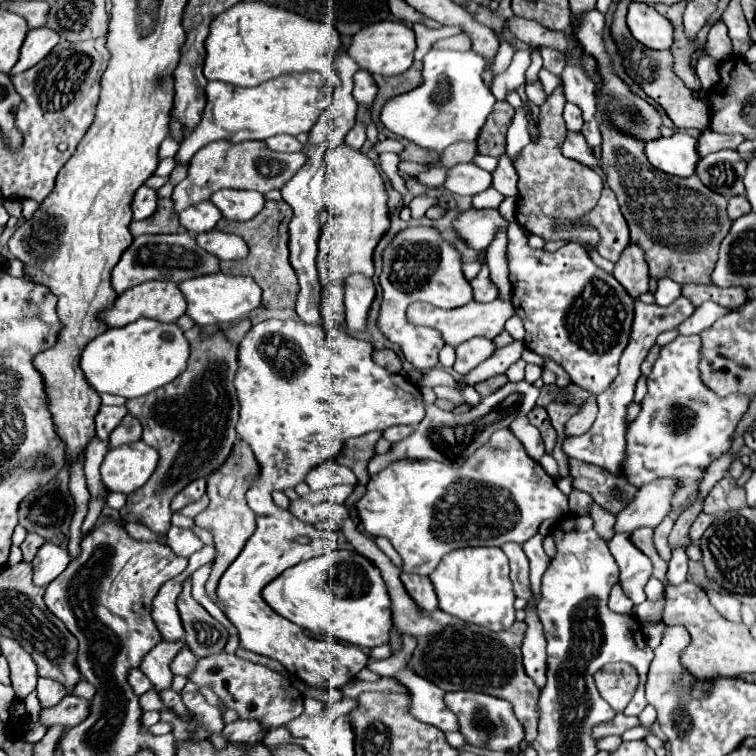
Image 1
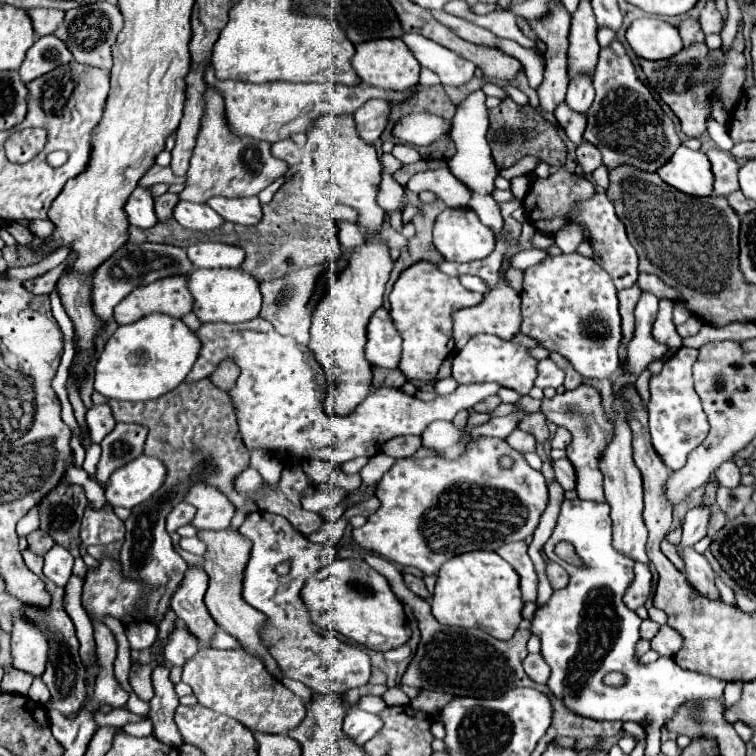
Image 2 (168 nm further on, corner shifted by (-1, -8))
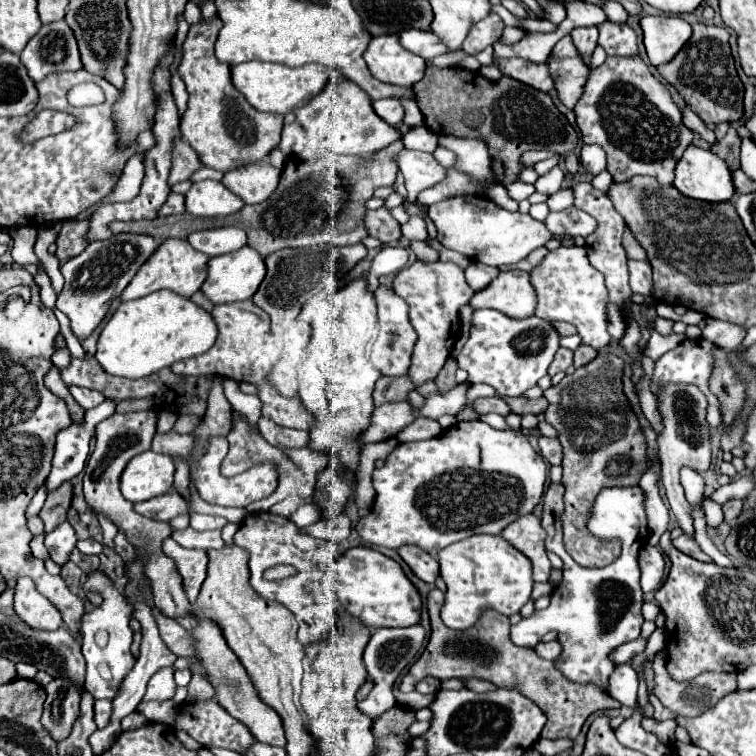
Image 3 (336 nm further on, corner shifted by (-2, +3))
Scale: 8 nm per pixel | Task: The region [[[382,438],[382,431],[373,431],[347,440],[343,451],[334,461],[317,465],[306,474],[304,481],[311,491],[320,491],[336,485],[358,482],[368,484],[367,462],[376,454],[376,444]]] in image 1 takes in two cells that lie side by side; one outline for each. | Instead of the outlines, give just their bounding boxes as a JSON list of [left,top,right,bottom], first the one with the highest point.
[[335,431,382,487],[304,461,358,491]]

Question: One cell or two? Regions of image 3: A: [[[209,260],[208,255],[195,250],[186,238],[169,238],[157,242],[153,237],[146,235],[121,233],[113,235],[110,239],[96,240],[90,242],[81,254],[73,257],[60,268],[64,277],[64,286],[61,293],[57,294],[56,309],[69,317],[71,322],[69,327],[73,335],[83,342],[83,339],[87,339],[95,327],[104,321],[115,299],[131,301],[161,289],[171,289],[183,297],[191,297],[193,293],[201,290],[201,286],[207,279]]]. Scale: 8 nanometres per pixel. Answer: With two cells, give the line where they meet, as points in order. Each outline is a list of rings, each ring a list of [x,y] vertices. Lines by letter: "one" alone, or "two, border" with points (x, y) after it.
A: two, border (160, 242), (152, 251), (150, 257), (124, 287), (119, 296), (120, 298)

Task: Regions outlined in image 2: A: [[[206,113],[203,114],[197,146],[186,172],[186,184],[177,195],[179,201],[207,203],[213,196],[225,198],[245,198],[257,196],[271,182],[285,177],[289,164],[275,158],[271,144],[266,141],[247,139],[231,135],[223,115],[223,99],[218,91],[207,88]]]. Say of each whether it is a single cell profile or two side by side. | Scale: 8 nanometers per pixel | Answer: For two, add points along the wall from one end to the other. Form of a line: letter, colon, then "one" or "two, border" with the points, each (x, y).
A: one

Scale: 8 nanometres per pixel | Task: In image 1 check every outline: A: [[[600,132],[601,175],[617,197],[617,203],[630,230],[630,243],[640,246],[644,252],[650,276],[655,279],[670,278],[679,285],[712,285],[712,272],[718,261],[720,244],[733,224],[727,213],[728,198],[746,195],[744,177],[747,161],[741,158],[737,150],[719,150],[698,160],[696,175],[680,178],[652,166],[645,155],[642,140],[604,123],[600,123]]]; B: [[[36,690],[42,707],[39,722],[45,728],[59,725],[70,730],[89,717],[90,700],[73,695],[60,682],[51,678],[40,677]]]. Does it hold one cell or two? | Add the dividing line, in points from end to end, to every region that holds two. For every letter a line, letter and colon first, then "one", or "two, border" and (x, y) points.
A: two, border (696, 174), (707, 187), (727, 198)
B: two, border (68, 691), (58, 703), (42, 708)

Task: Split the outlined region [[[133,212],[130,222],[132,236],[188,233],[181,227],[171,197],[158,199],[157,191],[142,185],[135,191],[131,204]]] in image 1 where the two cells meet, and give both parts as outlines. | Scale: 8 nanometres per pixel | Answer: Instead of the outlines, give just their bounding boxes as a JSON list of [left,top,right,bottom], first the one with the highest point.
[[131,185,158,221],[130,197,188,236]]

